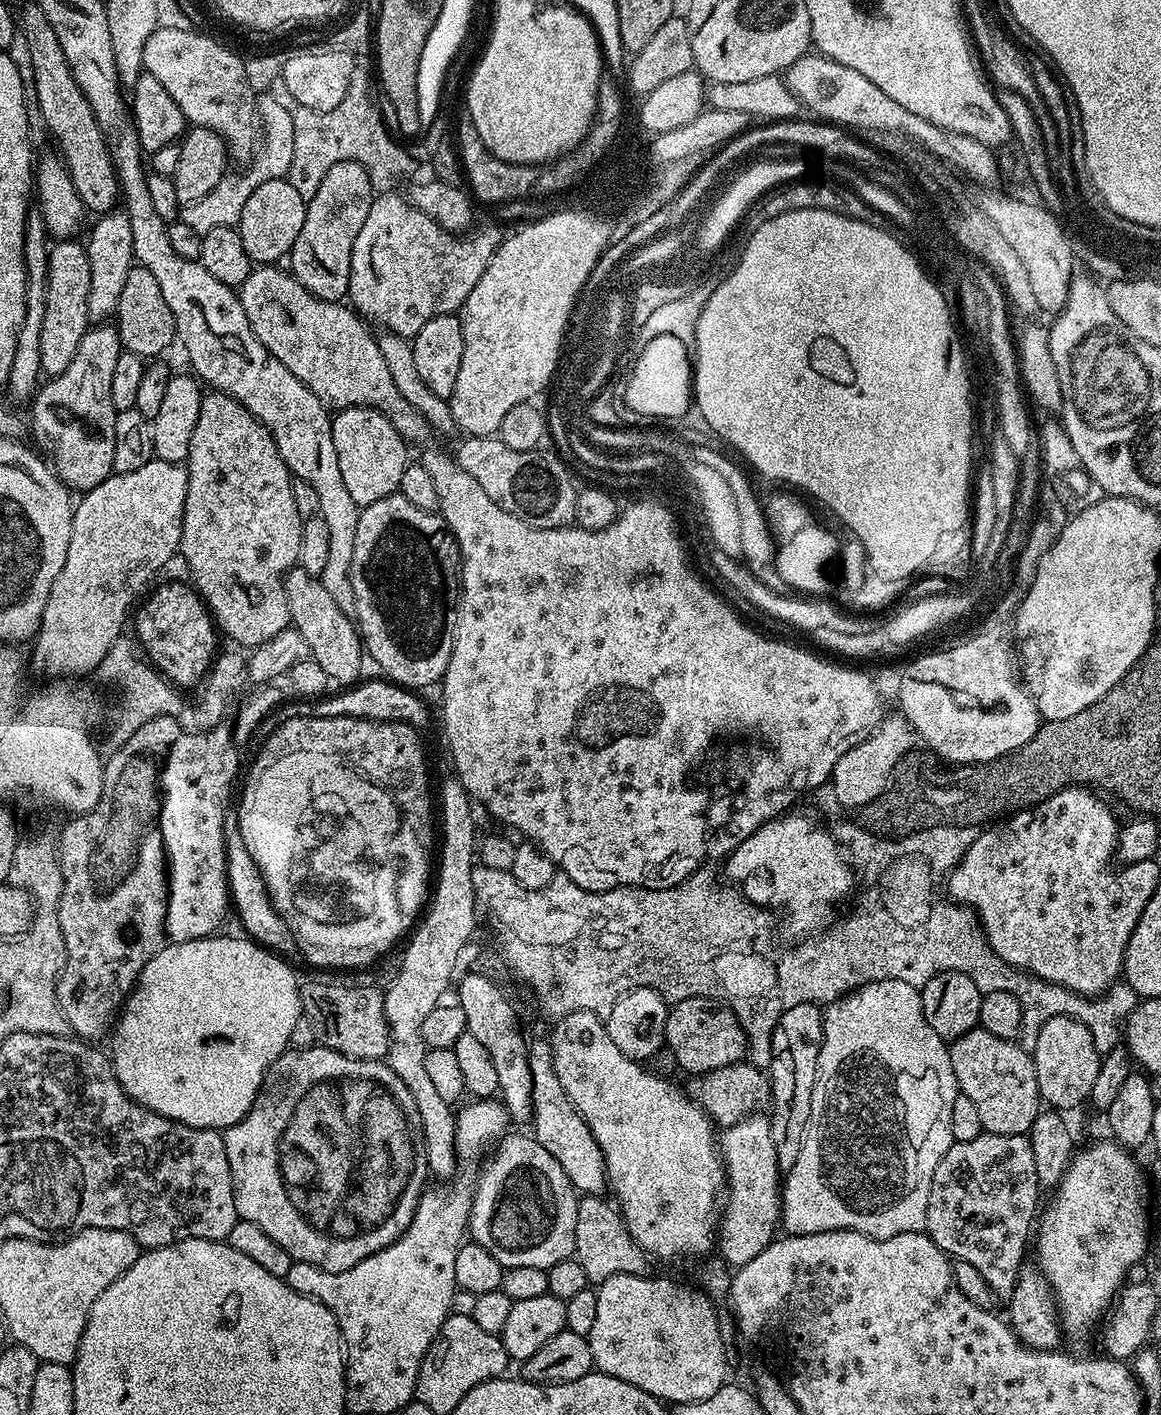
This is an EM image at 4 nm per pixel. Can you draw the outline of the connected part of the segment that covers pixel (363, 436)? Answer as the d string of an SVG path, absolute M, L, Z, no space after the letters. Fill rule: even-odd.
M341 408L332 416L332 437L334 438L334 451L338 453L338 466L342 469L342 482L346 482L346 491L350 498L358 505L373 504L378 498L393 495L402 482L402 470L410 462L409 445L394 430L394 426L373 408Z

